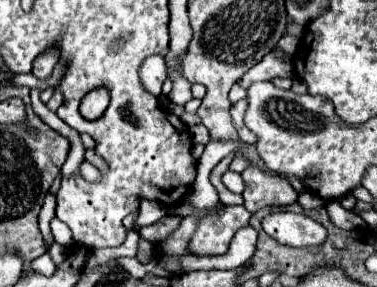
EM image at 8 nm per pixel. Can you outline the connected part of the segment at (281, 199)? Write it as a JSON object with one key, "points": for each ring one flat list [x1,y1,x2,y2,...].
{"points":[[252,164,241,175,245,184,244,206,250,212,258,212,264,206,288,206,298,200,298,192,286,178,266,176]]}

